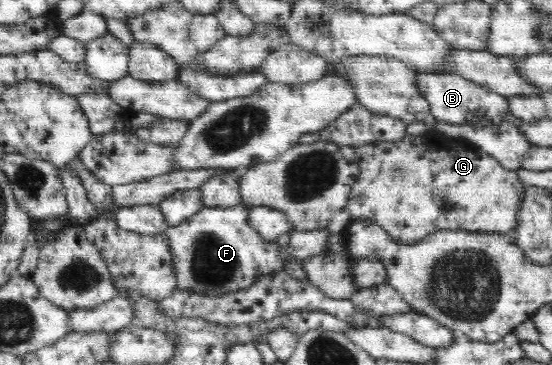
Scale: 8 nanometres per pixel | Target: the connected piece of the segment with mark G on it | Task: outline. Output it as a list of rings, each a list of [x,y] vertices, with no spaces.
[[[429,134],[404,136],[393,142],[376,142],[355,148],[360,169],[351,188],[344,209],[355,220],[368,219],[383,227],[397,242],[421,242],[439,230],[465,230],[485,234],[501,234],[515,230],[519,225],[519,209],[523,205],[525,185],[516,170],[505,169],[497,159],[484,154],[479,148],[465,145],[456,139]]]

